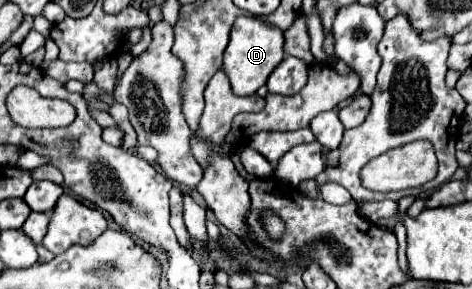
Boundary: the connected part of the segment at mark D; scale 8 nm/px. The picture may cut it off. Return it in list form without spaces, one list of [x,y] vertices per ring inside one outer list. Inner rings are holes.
[[[239,17],[233,23],[231,39],[223,55],[223,71],[227,73],[235,95],[255,95],[257,89],[267,83],[267,77],[283,61],[283,57],[283,33],[277,27],[255,17]]]

